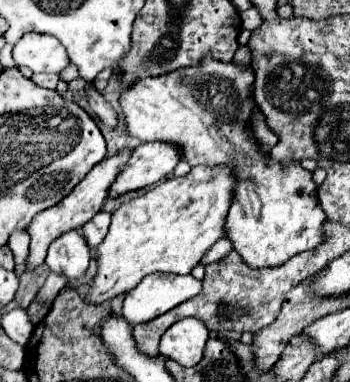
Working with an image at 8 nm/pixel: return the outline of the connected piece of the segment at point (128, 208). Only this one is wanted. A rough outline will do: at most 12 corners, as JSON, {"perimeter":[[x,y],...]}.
{"perimeter":[[198,166],[112,214],[82,292],[190,274],[224,238],[230,170]]}

